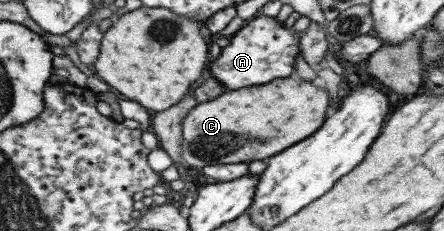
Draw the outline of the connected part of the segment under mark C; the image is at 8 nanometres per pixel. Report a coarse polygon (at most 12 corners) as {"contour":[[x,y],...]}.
{"contour":[[326,89],[226,91],[186,113],[182,163],[265,160],[314,134]]}

